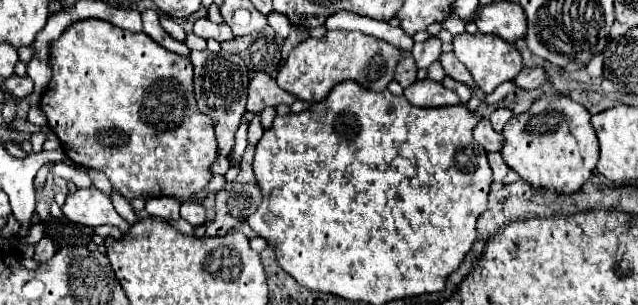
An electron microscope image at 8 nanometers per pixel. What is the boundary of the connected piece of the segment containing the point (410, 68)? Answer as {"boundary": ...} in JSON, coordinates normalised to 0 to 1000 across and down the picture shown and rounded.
{"boundary":[[[627,190],[624,210],[621,210],[621,236],[618,236],[618,262],[630,282],[630,289],[639,289],[643,275],[649,275],[652,262],[652,210],[649,210],[649,190]]]}

